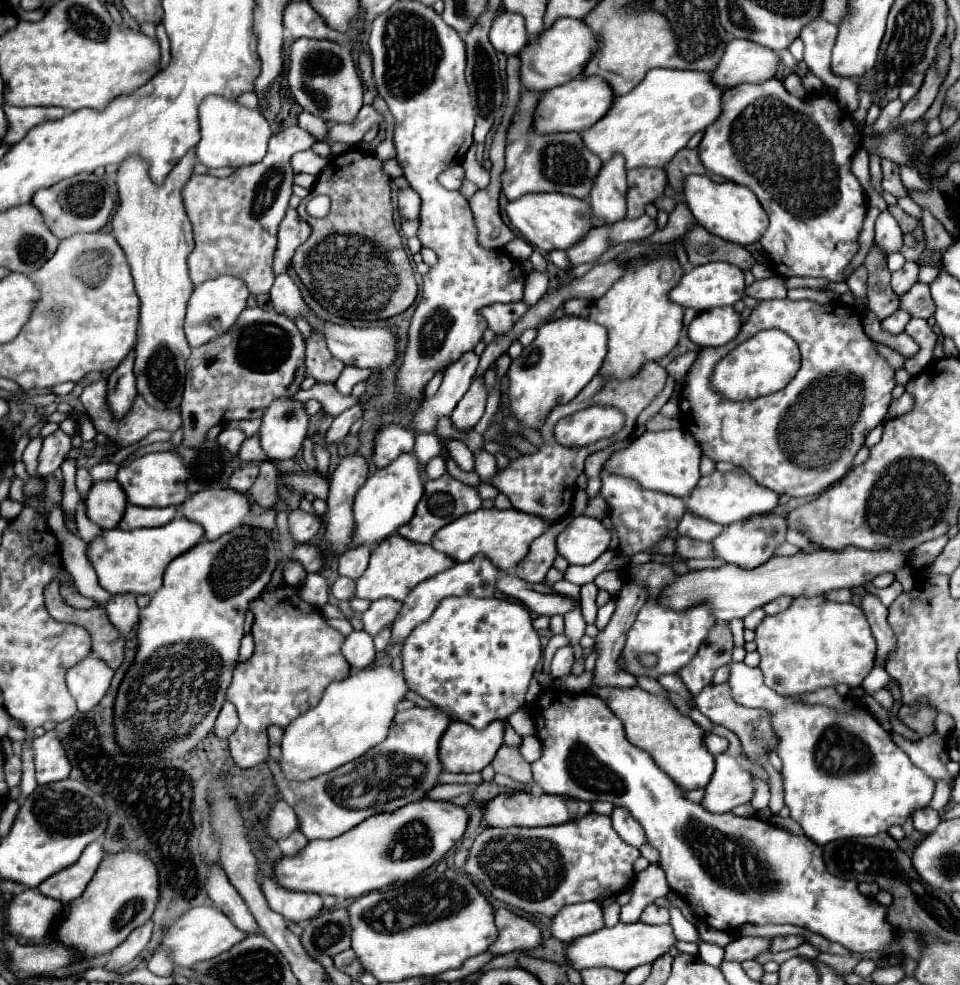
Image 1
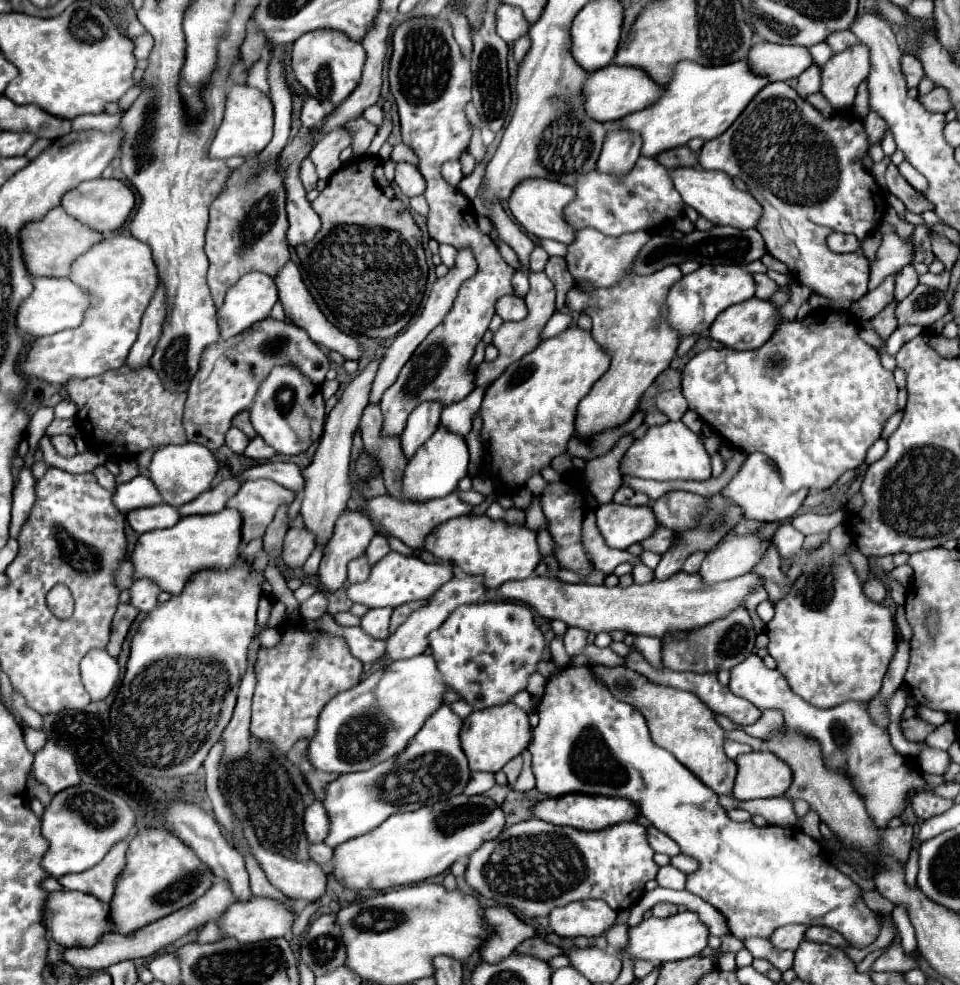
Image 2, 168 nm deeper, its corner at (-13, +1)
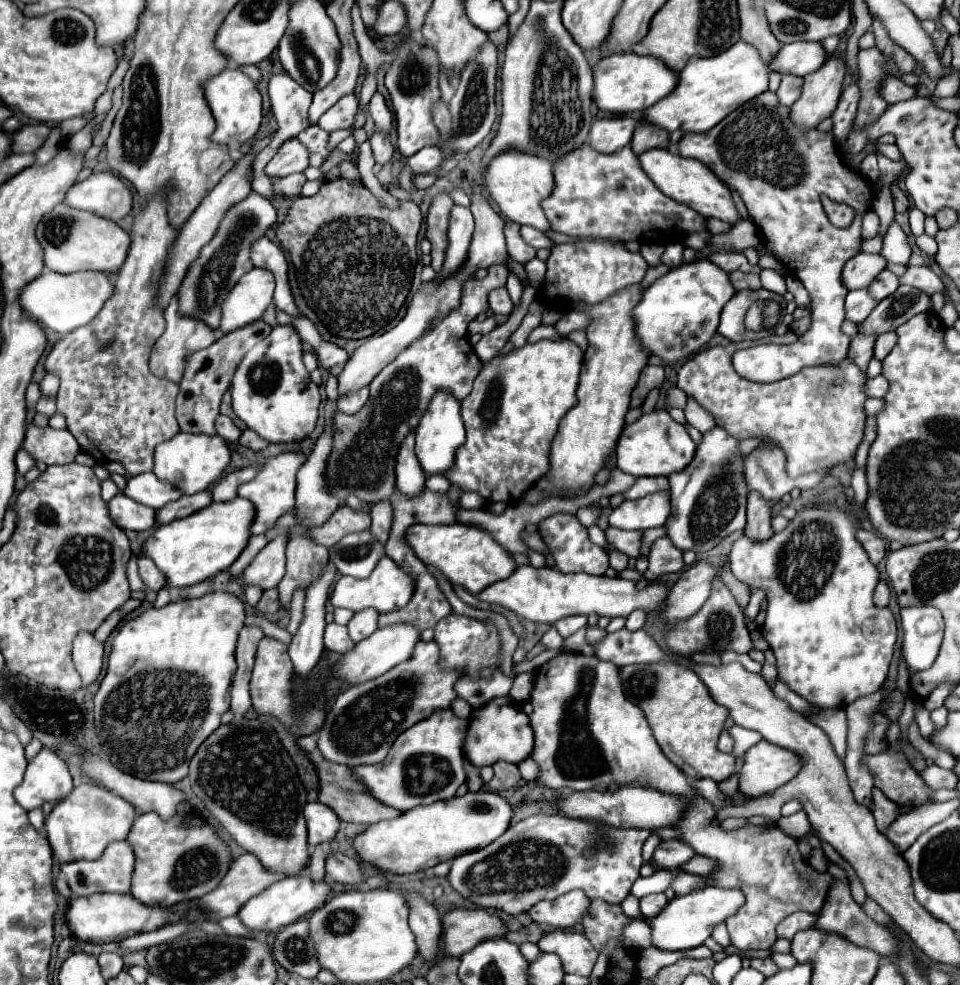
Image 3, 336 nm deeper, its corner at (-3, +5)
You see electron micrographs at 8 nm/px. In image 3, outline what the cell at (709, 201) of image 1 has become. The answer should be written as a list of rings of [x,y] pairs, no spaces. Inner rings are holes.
[[[648,150],[644,152],[644,156],[640,156],[640,164],[644,172],[652,178],[652,182],[658,186],[658,190],[662,190],[666,196],[670,196],[676,202],[684,202],[704,218],[712,216],[728,224],[736,224],[736,220],[740,220],[740,214],[732,202],[730,188],[702,162],[692,158],[682,158],[668,150]]]

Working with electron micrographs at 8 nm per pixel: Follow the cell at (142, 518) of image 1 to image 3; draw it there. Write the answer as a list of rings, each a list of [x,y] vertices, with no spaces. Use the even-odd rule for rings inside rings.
[[[116,494],[108,502],[108,512],[114,524],[118,524],[118,528],[122,530],[142,532],[156,526],[156,510],[150,506],[142,506],[124,494]]]

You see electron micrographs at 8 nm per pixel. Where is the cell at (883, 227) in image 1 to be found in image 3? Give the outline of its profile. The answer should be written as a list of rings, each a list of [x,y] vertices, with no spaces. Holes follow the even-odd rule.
[[[860,252],[854,258],[850,258],[844,266],[844,286],[848,290],[858,290],[858,288],[868,288],[872,280],[886,268],[886,258],[882,254],[866,254]]]

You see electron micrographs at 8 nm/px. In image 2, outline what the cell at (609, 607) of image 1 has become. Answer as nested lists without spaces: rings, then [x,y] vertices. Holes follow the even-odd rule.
[[[642,563],[634,566],[633,572],[633,581],[636,584],[645,584],[654,579],[654,571],[645,566]]]

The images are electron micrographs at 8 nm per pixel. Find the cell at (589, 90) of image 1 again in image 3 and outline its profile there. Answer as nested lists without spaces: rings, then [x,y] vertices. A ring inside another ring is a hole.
[[[630,52],[610,54],[606,58],[600,58],[592,68],[592,76],[594,76],[592,100],[600,110],[612,114],[640,112],[648,108],[648,104],[656,104],[656,100],[668,96],[668,92],[672,92],[676,84],[676,72],[668,72],[668,68],[660,64],[660,60],[652,56],[630,54]]]

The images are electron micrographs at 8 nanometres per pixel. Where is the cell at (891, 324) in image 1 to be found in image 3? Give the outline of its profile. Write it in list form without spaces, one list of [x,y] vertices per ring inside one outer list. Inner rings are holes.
[[[884,332],[884,334],[880,334],[878,340],[876,340],[876,346],[874,346],[874,358],[884,360],[888,356],[888,352],[894,348],[896,338],[898,338],[896,332]]]

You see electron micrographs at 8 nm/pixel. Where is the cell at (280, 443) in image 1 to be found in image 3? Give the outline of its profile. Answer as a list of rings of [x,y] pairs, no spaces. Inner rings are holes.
[[[284,324],[276,326],[268,338],[264,338],[260,344],[256,344],[240,362],[234,380],[232,380],[232,408],[234,414],[256,434],[260,434],[264,440],[272,444],[290,444],[290,442],[302,442],[316,426],[318,420],[318,404],[320,404],[320,392],[318,386],[310,380],[310,374],[306,372],[302,364],[302,342],[294,326]]]

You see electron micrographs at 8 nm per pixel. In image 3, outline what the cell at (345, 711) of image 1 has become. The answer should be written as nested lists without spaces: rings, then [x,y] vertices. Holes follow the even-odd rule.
[[[420,640],[410,660],[394,666],[390,672],[362,682],[352,684],[340,692],[326,712],[326,722],[318,736],[318,750],[330,762],[344,766],[358,764],[380,764],[398,734],[416,722],[428,718],[436,708],[448,708],[456,698],[454,684],[462,674],[454,668],[440,664],[440,650],[436,642]]]

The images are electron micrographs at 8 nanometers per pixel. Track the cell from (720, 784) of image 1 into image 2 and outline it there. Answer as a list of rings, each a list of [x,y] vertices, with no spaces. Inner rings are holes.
[[[750,752],[736,760],[738,776],[734,784],[734,796],[738,800],[774,798],[782,796],[792,784],[790,766],[772,752]]]

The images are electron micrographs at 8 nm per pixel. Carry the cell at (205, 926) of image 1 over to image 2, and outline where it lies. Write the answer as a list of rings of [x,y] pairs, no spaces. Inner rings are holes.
[[[252,896],[248,902],[236,902],[224,912],[224,916],[216,922],[222,930],[222,936],[234,936],[240,942],[258,942],[258,940],[270,940],[270,938],[282,938],[288,932],[292,932],[292,924],[296,918],[296,908],[300,904],[296,900],[276,900],[276,898],[260,898]]]

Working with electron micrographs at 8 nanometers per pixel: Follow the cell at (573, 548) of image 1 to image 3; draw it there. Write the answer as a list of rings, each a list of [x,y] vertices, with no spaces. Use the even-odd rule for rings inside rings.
[[[644,496],[640,500],[624,500],[608,516],[608,526],[622,530],[648,530],[646,524],[664,526],[670,512],[670,496]]]

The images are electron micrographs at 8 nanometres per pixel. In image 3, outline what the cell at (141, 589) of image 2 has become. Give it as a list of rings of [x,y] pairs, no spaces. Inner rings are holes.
[[[140,556],[138,558],[138,572],[140,572],[140,578],[148,590],[158,592],[160,588],[164,588],[164,576],[160,576],[158,568],[154,568],[152,560]]]

